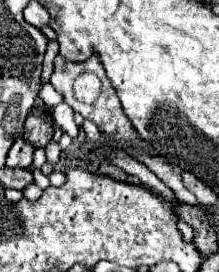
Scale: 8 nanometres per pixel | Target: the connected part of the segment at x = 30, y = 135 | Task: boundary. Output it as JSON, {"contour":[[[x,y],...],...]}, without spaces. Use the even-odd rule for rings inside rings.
{"contour":[[[44,104],[34,106],[24,124],[24,138],[32,142],[32,146],[42,148],[52,140],[52,134],[54,134],[54,122],[50,108]]]}

